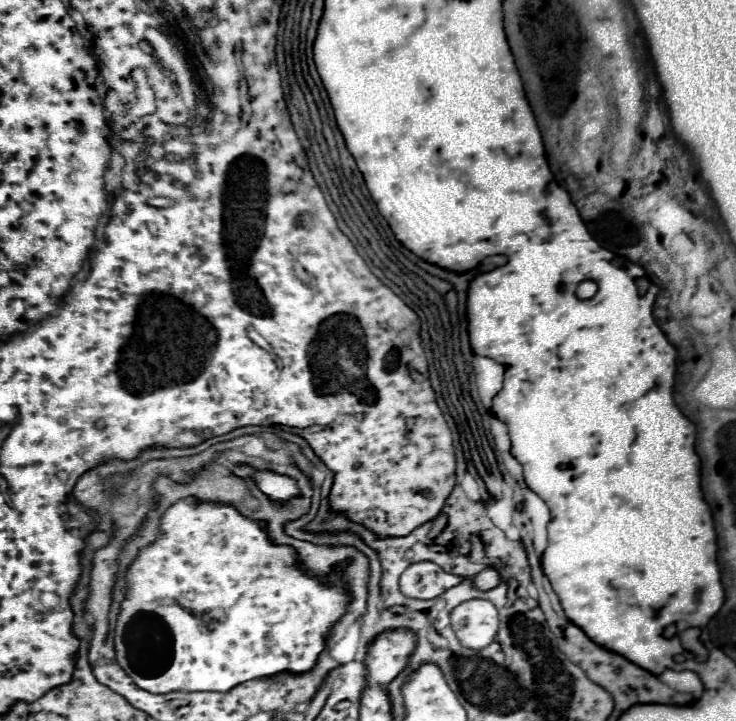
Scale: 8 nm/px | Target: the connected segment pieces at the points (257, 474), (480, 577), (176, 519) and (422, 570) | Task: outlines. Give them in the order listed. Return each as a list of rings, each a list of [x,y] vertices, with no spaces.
[[[235,465],[233,475],[241,477],[241,479],[251,479],[257,485],[257,489],[275,503],[287,503],[293,497],[301,497],[301,491],[299,491],[295,479],[291,479],[289,475],[281,475],[281,473],[275,473],[269,469],[257,471],[249,465]]]
[[[485,567],[481,573],[473,577],[473,587],[479,591],[489,591],[495,589],[501,583],[501,575],[495,567]]]
[[[183,497],[175,501],[159,519],[159,535],[153,543],[145,545],[139,549],[137,557],[133,559],[131,567],[125,573],[125,583],[127,583],[127,595],[121,601],[121,611],[117,615],[115,623],[115,661],[117,665],[133,679],[133,683],[149,693],[171,693],[171,691],[217,691],[217,693],[227,693],[233,687],[251,681],[251,679],[269,679],[279,673],[309,673],[313,671],[317,657],[325,649],[325,641],[331,635],[335,623],[347,613],[347,605],[351,601],[347,583],[343,581],[343,571],[349,565],[351,559],[345,559],[341,565],[337,565],[329,575],[323,579],[307,575],[307,571],[299,565],[295,551],[287,549],[287,545],[275,545],[269,539],[269,533],[265,529],[265,521],[255,521],[245,517],[243,513],[237,511],[235,505],[225,505],[217,501],[201,501],[197,497]]]
[[[431,561],[413,563],[400,578],[401,592],[410,598],[435,599],[447,589],[459,585],[463,577],[445,573],[439,565]]]

